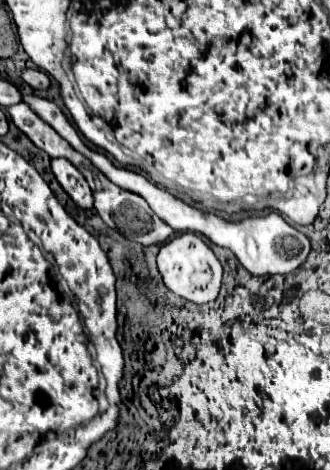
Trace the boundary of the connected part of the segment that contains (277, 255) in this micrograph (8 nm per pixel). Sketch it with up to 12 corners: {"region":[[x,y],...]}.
{"region":[[24,102],[174,230],[232,250],[248,272],[290,274],[310,240],[278,212],[230,222],[88,148],[54,102]]}

